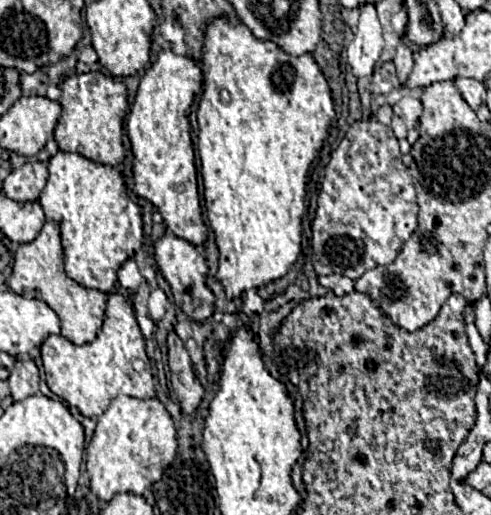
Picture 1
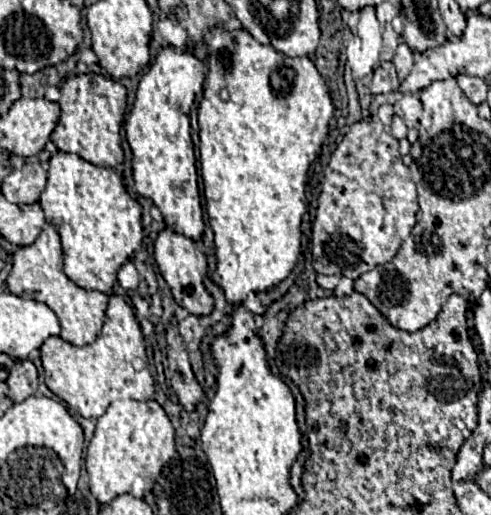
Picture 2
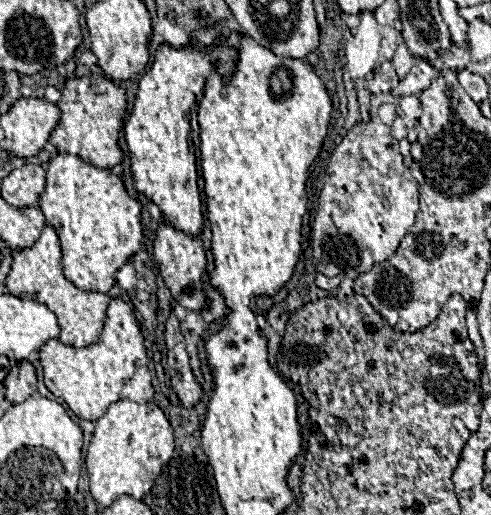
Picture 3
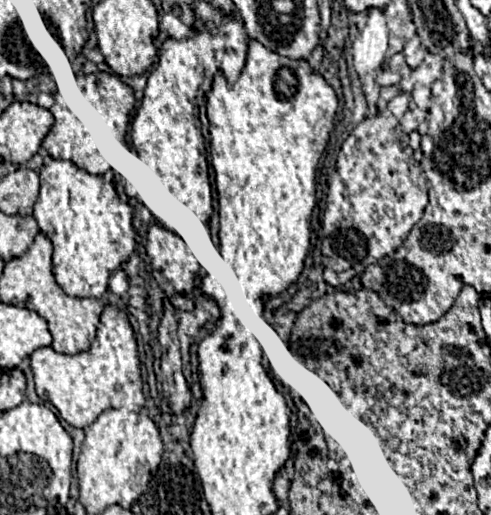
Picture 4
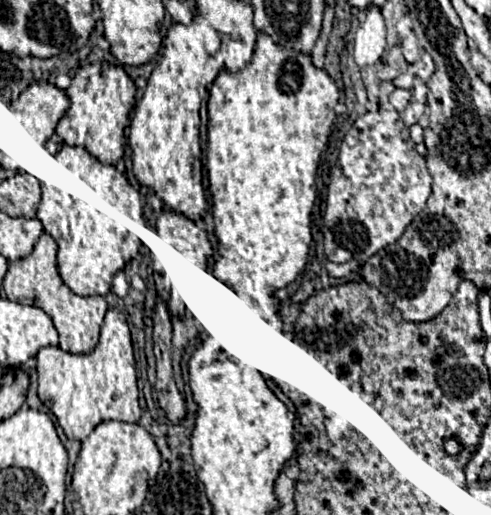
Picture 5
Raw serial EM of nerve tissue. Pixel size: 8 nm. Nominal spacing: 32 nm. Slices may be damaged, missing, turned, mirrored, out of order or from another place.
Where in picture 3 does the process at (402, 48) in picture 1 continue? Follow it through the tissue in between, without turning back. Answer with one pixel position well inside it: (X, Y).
(403, 61)

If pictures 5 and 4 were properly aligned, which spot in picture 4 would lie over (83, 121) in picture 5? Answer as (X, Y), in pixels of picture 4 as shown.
(67, 138)

